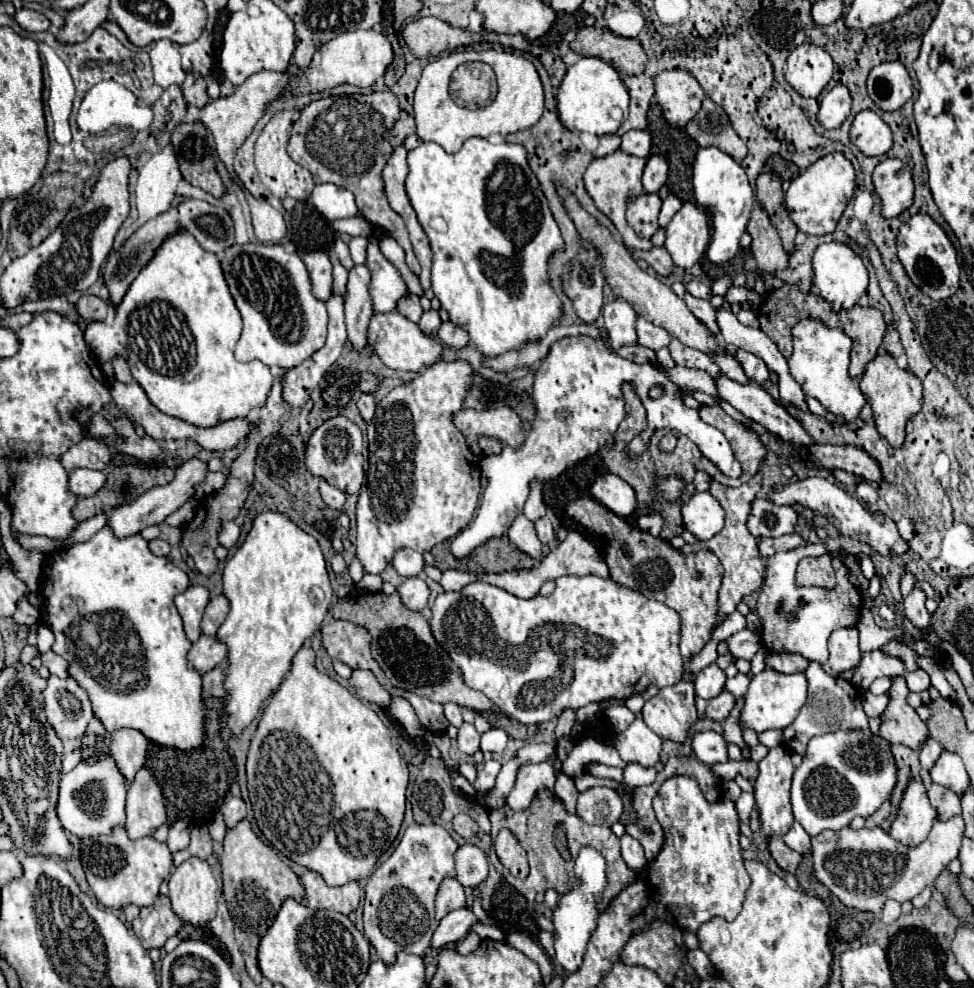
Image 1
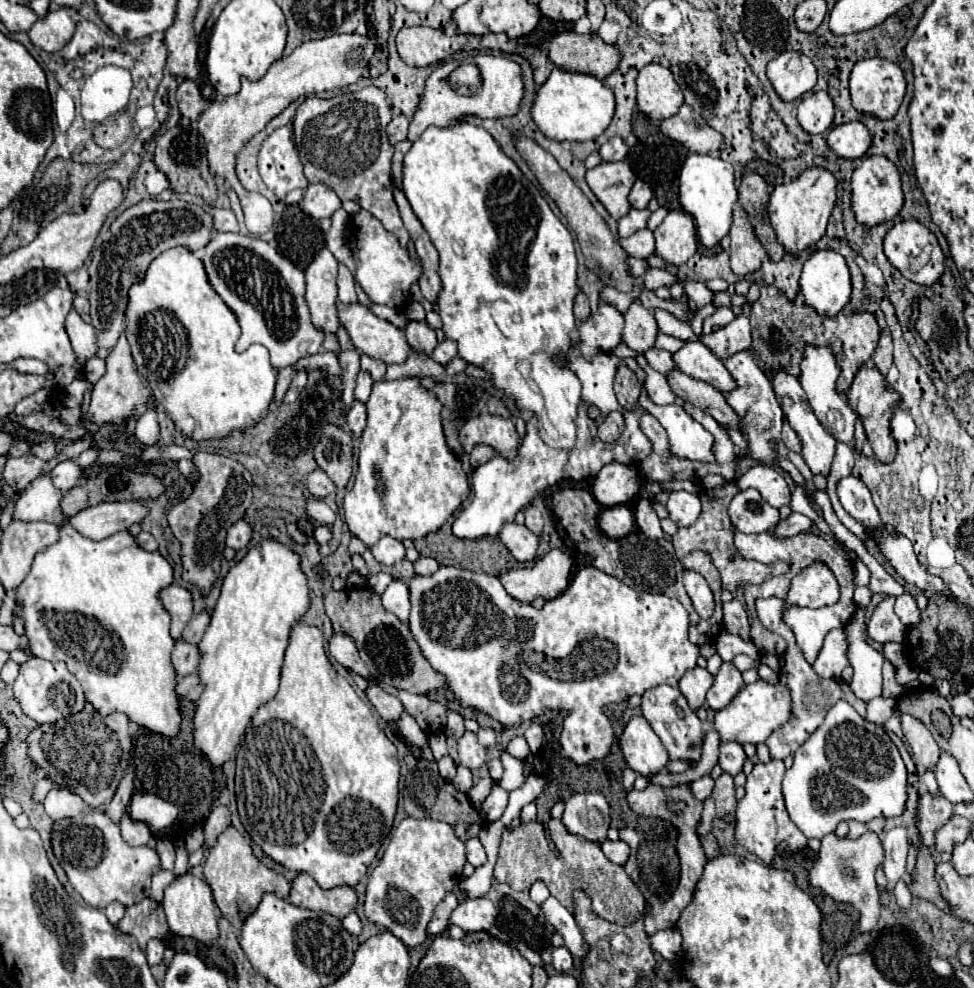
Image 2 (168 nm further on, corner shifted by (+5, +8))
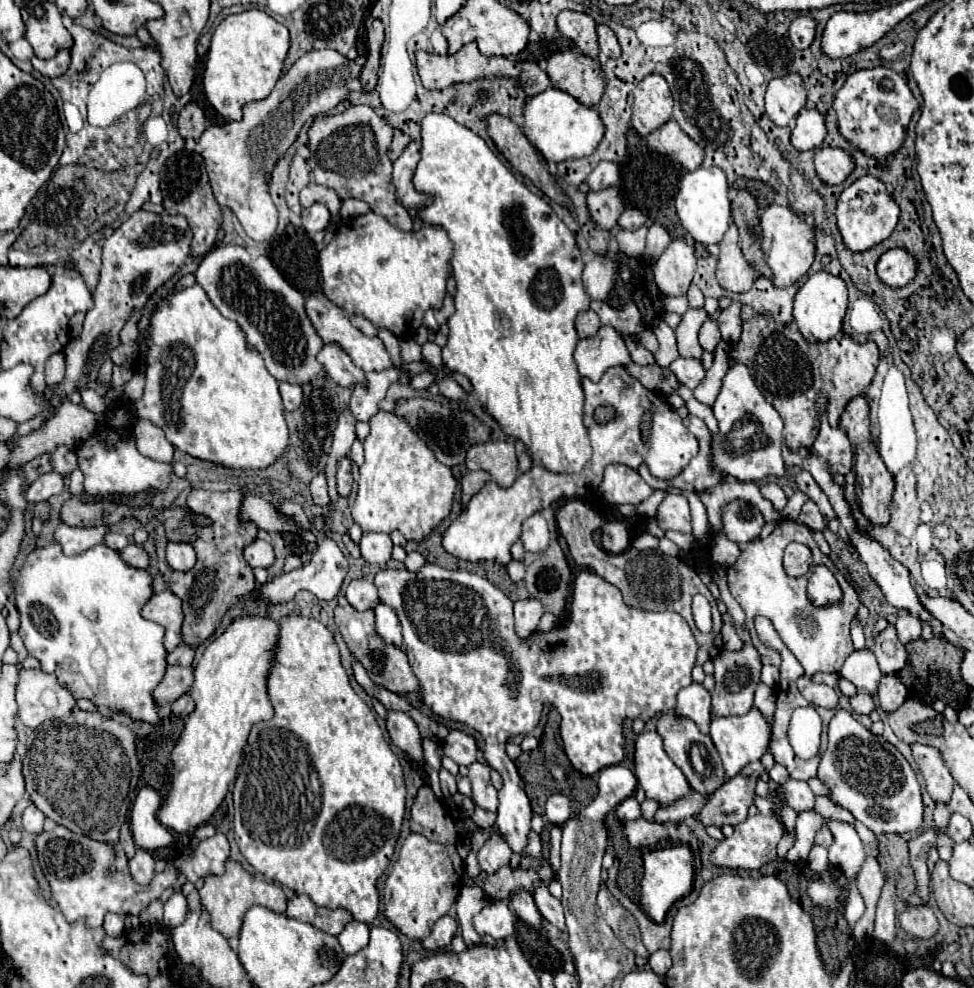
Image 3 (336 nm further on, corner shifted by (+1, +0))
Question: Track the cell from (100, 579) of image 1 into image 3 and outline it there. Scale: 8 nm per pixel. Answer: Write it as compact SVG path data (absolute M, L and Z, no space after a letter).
M50 543L48 547L40 547L40 549L34 549L22 569L20 569L20 575L16 579L16 607L18 607L18 613L20 613L20 637L24 639L24 645L28 649L28 653L32 657L36 657L42 665L44 671L54 671L56 667L60 669L60 679L62 683L66 683L70 687L70 691L74 691L74 697L76 699L90 699L96 707L106 707L110 711L120 711L124 713L128 719L132 721L144 721L144 723L150 723L154 727L158 727L162 723L162 715L160 715L160 705L156 703L156 699L152 697L152 691L160 685L160 681L164 679L164 673L166 673L166 667L168 667L168 661L166 661L166 647L164 647L164 627L154 623L154 621L146 621L142 617L142 607L144 603L154 595L152 591L152 575L146 571L146 569L136 569L136 567L130 567L124 563L120 551L114 551L110 549L108 545L98 545L98 547L92 547L84 553L78 553L78 555L66 555L62 551L62 547L58 543Z

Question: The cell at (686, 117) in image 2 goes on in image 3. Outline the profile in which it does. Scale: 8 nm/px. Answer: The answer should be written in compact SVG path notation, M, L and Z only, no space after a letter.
M674 119L670 123L658 127L656 131L652 131L646 137L646 143L650 145L650 149L654 149L658 153L674 157L676 161L682 163L682 167L686 167L690 171L700 167L706 157L702 145L696 143L694 139L690 139Z

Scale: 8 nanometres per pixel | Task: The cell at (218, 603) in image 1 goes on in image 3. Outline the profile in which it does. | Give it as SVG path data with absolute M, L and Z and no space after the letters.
M188 643L178 645L172 653L168 653L168 665L190 665L194 659L194 647L190 647Z

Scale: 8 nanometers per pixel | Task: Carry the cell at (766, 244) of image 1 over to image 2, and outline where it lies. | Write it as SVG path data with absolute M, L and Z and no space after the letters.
M740 205L734 207L732 213L732 227L730 227L730 269L738 277L746 277L762 265L768 257L764 247L758 243L752 225Z

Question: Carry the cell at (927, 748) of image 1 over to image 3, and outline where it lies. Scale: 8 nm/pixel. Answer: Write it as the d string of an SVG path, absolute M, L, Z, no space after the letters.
M938 803L936 809L934 809L934 825L944 829L948 825L948 819L950 819L950 809L946 803Z

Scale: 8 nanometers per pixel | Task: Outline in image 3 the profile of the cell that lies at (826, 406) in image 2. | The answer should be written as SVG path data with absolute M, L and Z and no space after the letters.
M826 411L820 415L820 431L818 437L812 445L812 451L822 455L834 473L846 475L852 469L854 453L852 453L852 443L842 427L830 427Z

